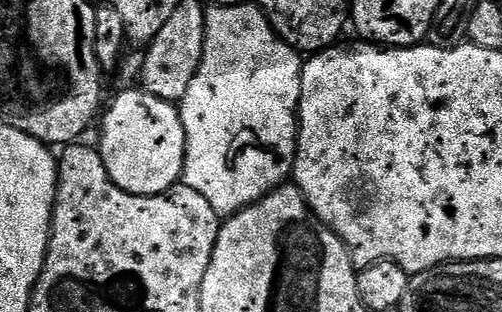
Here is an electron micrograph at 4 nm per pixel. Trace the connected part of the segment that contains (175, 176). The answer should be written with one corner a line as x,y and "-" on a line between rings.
141,88
122,90
111,102
109,99
104,110
104,118
105,114
100,153
104,160
104,168
116,185
124,188
124,192
129,194
143,194
144,196
162,194
172,189
173,186
179,185
186,155
186,137
184,136
182,112
175,103
160,100
158,96
152,96
147,90

